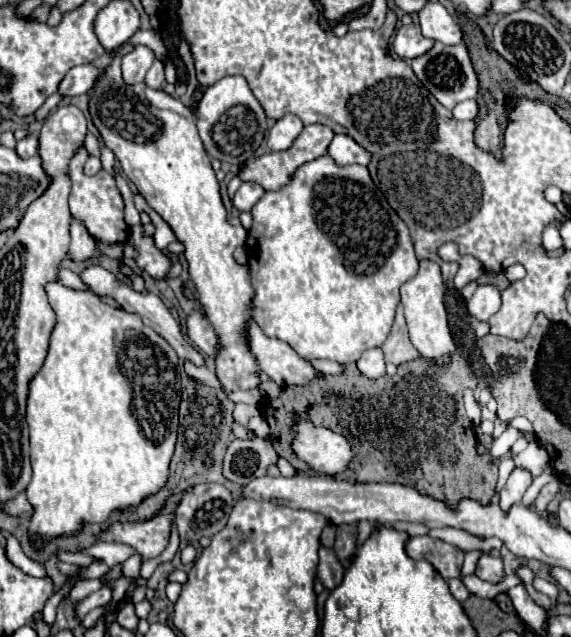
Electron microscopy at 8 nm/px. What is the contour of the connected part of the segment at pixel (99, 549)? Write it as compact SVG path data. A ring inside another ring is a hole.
M102 542L102 544L94 544L86 550L90 556L96 556L100 560L104 560L110 568L114 568L116 564L122 564L124 560L128 560L130 556L136 554L136 550L128 544L120 544L120 542Z

